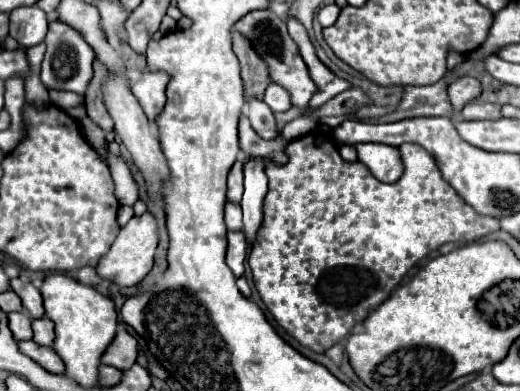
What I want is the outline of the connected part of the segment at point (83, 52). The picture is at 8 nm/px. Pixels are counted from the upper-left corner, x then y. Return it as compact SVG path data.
M52 20L46 36L46 56L42 62L42 72L40 80L46 88L52 90L70 90L76 94L86 94L88 82L92 78L92 60L94 60L94 50L88 46L88 42L82 38L78 30L68 26L62 20Z

